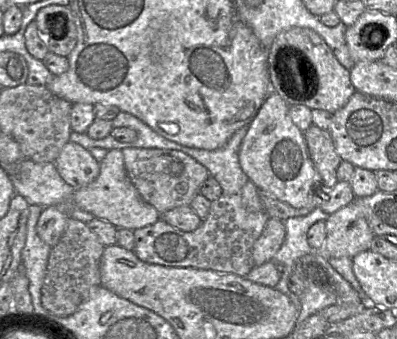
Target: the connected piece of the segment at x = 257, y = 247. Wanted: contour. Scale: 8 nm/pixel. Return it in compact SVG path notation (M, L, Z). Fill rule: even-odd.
M269 217L261 235L253 245L252 257L255 266L272 261L282 246L285 236L284 221Z

